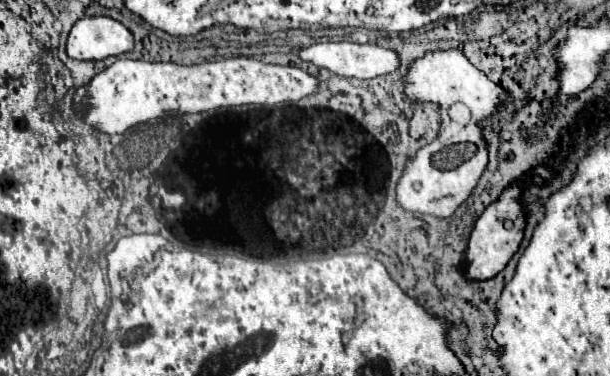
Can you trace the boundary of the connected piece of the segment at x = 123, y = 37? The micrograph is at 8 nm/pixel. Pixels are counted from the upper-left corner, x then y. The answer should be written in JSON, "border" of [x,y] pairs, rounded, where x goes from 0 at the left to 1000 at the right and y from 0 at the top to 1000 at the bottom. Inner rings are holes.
{"border":[[[136,45],[120,66],[110,104],[110,146],[139,162],[192,152],[215,130],[215,82],[182,45]]]}

